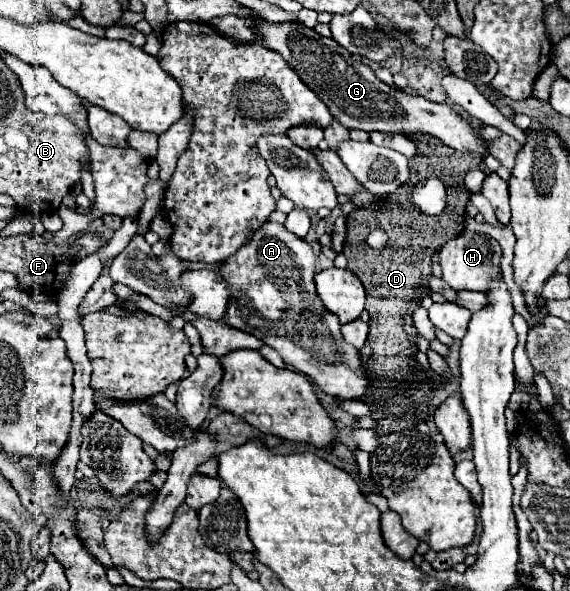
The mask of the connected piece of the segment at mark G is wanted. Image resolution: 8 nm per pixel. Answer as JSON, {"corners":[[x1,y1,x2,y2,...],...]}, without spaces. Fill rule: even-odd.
{"corners":[[253,19,253,27,259,39,269,49,283,55,289,67,307,83,313,93,329,107,333,117,349,129,363,131,391,131,391,133,431,133,455,151,477,151,487,155,487,141,483,141,469,121,465,121,455,109,443,103,427,101,419,95,399,91,381,83,371,67,355,61,347,49,333,39,321,37,315,29,307,29,303,23,275,25,265,19]]}

